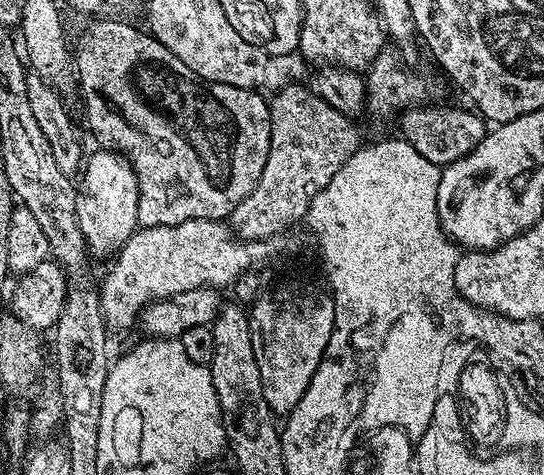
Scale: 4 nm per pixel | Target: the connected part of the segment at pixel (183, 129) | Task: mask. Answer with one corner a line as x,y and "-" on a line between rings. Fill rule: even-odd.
96,19
96,20
93,20
93,21
92,21
92,22
91,22
91,25
92,25
92,26
93,26
93,27
95,27
95,29
108,29
108,33
104,33
104,41
100,41
100,45
104,45
104,53
100,53
100,52
99,52
99,53
96,53
96,57
100,57
100,65
84,65
84,61
74,61
74,64
75,64
75,67
76,67
76,76
79,76
79,75
80,75
80,74
81,74
81,73
88,73
88,77
83,77
83,79
81,79
81,80
79,80
79,81
78,81
78,89
79,89
79,92
81,92
81,91
82,91
82,92
84,92
84,95
82,95
82,105
92,105
92,121
96,121
96,130
94,130
94,131
93,131
93,132
91,132
91,136
92,136
92,137
93,137
93,138
95,138
95,137
112,137
112,151
115,151
115,152
117,152
117,153
119,153
119,154
121,154
121,155
123,155
123,156
125,156
125,157
127,157
127,158
128,158
128,160
129,160
129,161
131,161
131,162
132,162
132,170
133,170
133,171
134,171
134,175
135,175
135,176
136,176
136,178
137,178
137,179
138,179
138,219
137,219
137,220
136,220
136,224
137,224
137,226
140,226
140,227
143,227
143,228
146,228
146,229
149,229
149,228
150,228
150,227
166,227
166,226
167,226
167,225
177,225
177,224
178,224
178,223
186,223
186,222
187,222
187,221
189,221
189,220
190,220
190,219
210,219
210,220
211,220
211,221
224,221
224,220
225,220
225,219
228,219
228,218
231,218
231,216
232,216
232,212
233,212
233,211
234,211
234,207
238,207
238,203
242,203
242,199
246,199
246,198
247,198
247,197
248,197
248,196
249,196
249,195
250,195
250,194
251,194
251,193
252,193
252,192
253,192
253,191
254,191
254,187
255,187
255,186
256,186
256,184
257,184
257,183
258,183
258,179
262,179
262,167
266,167
266,155
270,155
270,111
269,111
269,110
268,110
268,106
269,106
269,102
268,102
268,101
267,101
267,100
266,100
266,97
263,97
263,95
262,95
262,94
263,94
263,92
260,92
260,91
257,91
257,90
255,90
255,89
243,89
243,88
242,88
242,87
230,87
230,86
229,86
229,85
227,85
227,84
226,84
226,83
214,83
214,82
213,82
213,81
204,81
204,80
202,80
202,79
201,79
201,78
200,78
200,77
199,77
199,76
198,76
198,75
194,75
194,71
190,71
190,67
186,67
186,63
182,63
182,59
178,59
178,55
174,55
174,54
173,54
173,53
171,53
171,52
170,52
170,51
169,51
169,50
168,50
168,48
167,48
167,47
165,47
165,46
164,46
164,45
163,45
163,44
162,44
162,42
160,42
160,41
159,41
159,40
158,40
158,38
156,38
156,37
153,37
153,36
152,36
152,34
151,34
151,32
148,32
148,31
145,31
145,30
144,30
144,33
143,33
143,31
142,31
142,30
140,30
140,29
135,29
135,27
134,27
134,26
132,26
132,25
128,25
128,24
132,24
132,23
129,23
129,22
128,22
128,21
127,21
127,20
124,20
124,19

